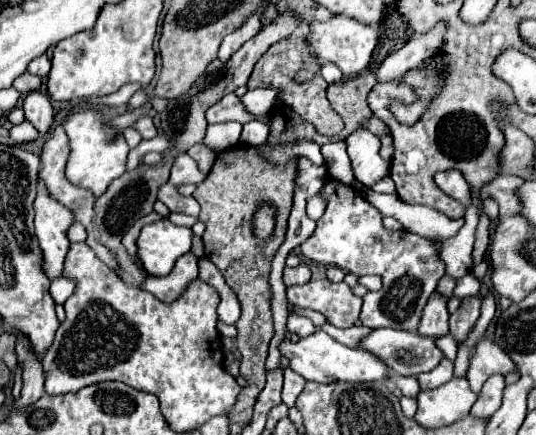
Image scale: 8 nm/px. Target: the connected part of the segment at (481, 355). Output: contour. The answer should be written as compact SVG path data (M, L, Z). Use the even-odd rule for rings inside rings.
M482 339L470 357L470 367L466 373L466 379L470 383L470 389L474 393L478 393L484 385L484 381L492 375L492 373L510 373L514 369L514 363L510 361L510 357L506 355L506 351L502 347L498 347L492 339Z

